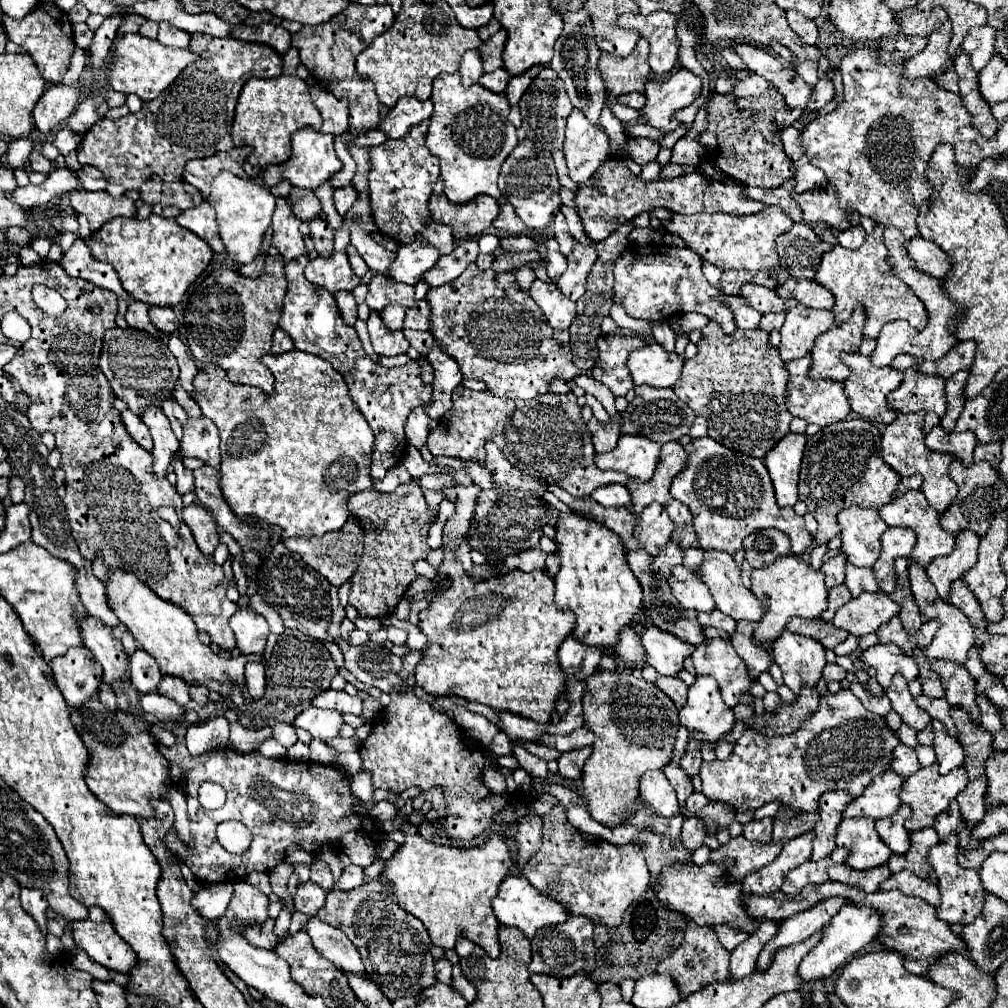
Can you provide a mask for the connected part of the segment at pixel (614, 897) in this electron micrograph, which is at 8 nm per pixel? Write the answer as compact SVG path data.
M556 804L542 816L542 832L542 846L536 856L524 864L522 872L532 886L566 904L574 916L582 914L606 926L618 926L624 910L650 888L652 872L644 858L644 846L614 846L602 838L580 832L568 822L562 804Z

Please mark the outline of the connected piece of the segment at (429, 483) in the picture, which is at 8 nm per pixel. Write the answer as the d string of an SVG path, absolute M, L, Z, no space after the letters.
M446 474L425 475L419 478L418 484L424 489L442 489L446 486L456 486L457 483Z

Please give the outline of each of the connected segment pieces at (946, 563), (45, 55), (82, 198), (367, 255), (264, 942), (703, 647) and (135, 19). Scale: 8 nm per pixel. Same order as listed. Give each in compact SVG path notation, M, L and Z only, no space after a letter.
M962 530L956 536L954 552L948 554L948 556L934 558L928 564L928 568L926 568L928 578L936 586L940 598L946 598L948 600L952 582L956 578L964 576L976 564L976 558L978 558L978 542L980 542L980 538L976 534L972 534L972 530Z
M40 2L30 14L26 14L24 18L20 20L14 20L14 18L8 18L4 16L4 30L8 34L8 38L18 44L20 48L28 50L28 54L32 56L32 60L36 62L36 66L40 68L40 72L44 74L46 82L60 82L62 76L66 74L68 70L68 64L70 64L70 54L74 50L74 40L72 40L72 24L68 20L68 16L58 10L56 6L52 4L46 4L46 2Z
M74 190L70 194L70 204L76 210L76 214L84 214L90 222L90 230L100 230L102 224L106 224L110 218L116 216L136 216L134 200L128 196L112 198L108 192L86 192L86 190Z
M352 224L350 228L350 244L358 250L358 254L364 258L364 262L368 264L368 268L372 272L380 272L382 276L388 278L388 266L392 264L394 254L388 252L386 248L382 248L380 244L376 244L366 230L362 230L360 226Z
M268 918L260 928L252 930L246 938L248 942L252 942L252 946L274 950L274 946L278 946L278 936L274 934L274 920Z
M730 638L704 640L700 646L696 646L692 662L698 676L712 674L718 680L722 698L730 708L740 704L742 696L748 694L750 686L754 684L744 660L736 654L736 650L732 650Z
M128 14L128 16L126 16L126 20L124 20L124 24L118 28L118 32L120 32L120 34L138 32L138 26L140 26L140 24L144 24L144 22L146 22L146 18L144 18L144 16L140 16L140 14Z

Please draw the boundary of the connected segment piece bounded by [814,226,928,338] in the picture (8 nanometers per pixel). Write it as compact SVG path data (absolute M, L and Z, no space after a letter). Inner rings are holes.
M876 226L874 232L866 236L864 244L858 250L834 246L830 252L826 252L822 256L814 282L822 284L824 288L828 288L834 294L836 324L848 320L858 302L864 304L866 316L868 316L866 326L864 326L864 336L868 336L868 338L878 338L880 328L886 322L892 322L898 318L904 318L918 330L922 330L928 324L928 310L926 310L924 302L912 292L912 288L908 284L904 284L900 278L896 278L892 264L888 262L888 248L882 242L880 226Z

